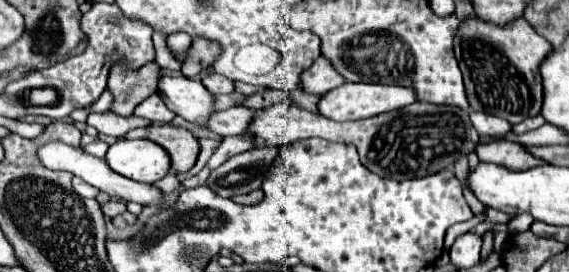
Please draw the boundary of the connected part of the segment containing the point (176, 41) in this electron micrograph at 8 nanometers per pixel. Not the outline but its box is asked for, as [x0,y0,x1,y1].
[167,32,191,55]

